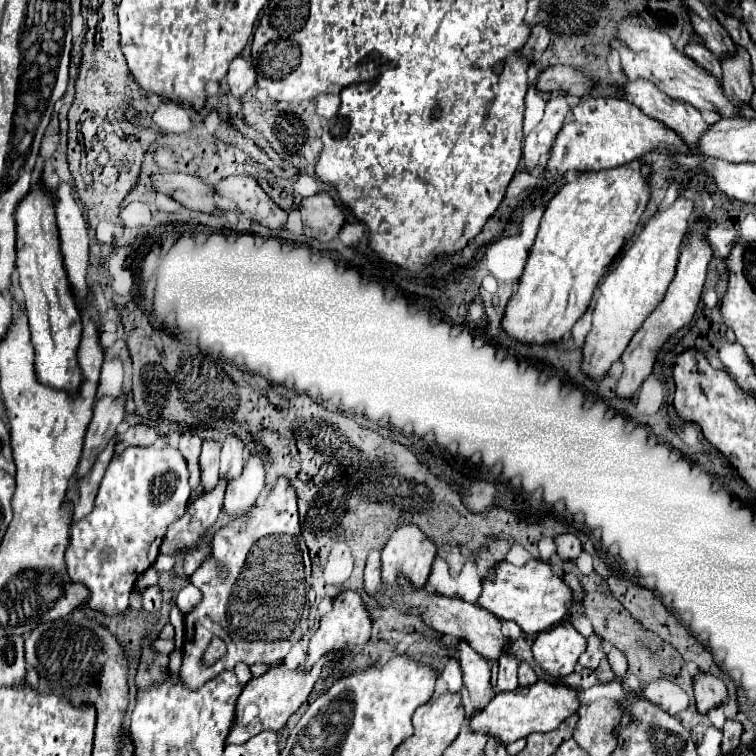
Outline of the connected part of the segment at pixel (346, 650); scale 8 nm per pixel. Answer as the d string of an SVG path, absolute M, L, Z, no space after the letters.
M351 590L339 594L333 600L333 610L321 618L319 630L313 634L313 638L309 642L309 654L307 654L305 670L311 670L311 666L329 652L343 652L343 658L353 656L357 650L365 648L365 644L369 642L369 632L371 632L371 618L363 606L361 596L357 592L351 592Z

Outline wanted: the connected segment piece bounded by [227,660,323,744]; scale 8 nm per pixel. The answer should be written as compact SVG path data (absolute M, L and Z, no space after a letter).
M319 660L311 672L303 670L287 670L285 666L275 666L269 668L263 676L251 678L245 686L243 692L237 700L237 710L235 710L235 720L227 736L227 744L243 744L249 738L257 736L261 730L271 730L277 732L285 726L291 714L297 712L297 708L307 700L309 692L313 690L315 680L319 678L323 660Z

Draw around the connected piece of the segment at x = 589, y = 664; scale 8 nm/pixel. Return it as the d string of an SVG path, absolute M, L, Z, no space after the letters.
M591 634L589 636L589 640L587 640L587 650L585 650L585 654L581 654L581 658L579 658L579 664L581 666L585 666L585 668L597 668L599 666L599 662L607 656L605 654L605 650L603 650L603 646L601 646L601 638L597 636L597 634Z

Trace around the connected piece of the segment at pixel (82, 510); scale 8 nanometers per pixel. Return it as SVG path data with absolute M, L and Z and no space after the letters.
M111 440L107 450L103 450L103 454L99 456L99 460L93 464L91 472L85 478L71 480L69 490L67 490L67 502L73 508L73 518L71 518L73 522L85 518L93 510L93 500L97 496L97 488L101 484L107 464L111 462L111 456L113 456L113 444L115 444L115 440Z

